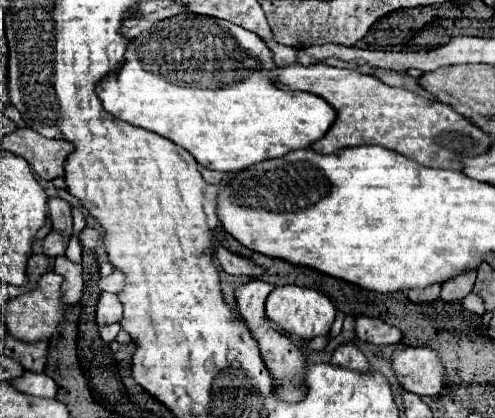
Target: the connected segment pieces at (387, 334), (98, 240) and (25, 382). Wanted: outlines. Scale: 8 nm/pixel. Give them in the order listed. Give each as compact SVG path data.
M359 316L355 322L355 334L359 340L377 344L377 346L387 346L387 344L397 344L401 342L401 330L395 326L385 324L379 318L369 318L369 316Z
M83 228L79 234L79 240L85 248L97 248L103 244L103 234L97 232L95 228Z
M27 370L21 378L15 378L11 384L17 390L21 390L23 394L41 396L41 398L55 398L57 396L57 384L47 374L37 374L37 372Z

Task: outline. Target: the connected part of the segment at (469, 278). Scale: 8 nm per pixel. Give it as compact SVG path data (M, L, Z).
M475 272L461 274L461 276L453 278L451 282L443 282L441 300L443 302L459 302L459 300L463 300L471 292L473 284L475 284Z

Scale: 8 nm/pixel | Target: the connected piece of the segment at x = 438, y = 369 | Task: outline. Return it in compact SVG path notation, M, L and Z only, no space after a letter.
M407 348L393 356L393 370L407 392L417 396L439 396L447 376L439 354L431 348Z

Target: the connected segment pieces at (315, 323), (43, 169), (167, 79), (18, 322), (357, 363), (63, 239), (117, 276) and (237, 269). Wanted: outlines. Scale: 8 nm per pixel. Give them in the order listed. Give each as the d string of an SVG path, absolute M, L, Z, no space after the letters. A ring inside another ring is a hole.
M277 286L265 304L265 314L267 318L285 334L289 336L299 336L303 340L311 340L317 336L325 336L335 320L335 306L331 300L317 290L311 288L301 288L301 286Z
M17 128L1 140L1 148L23 156L33 172L43 180L63 176L63 162L73 146L65 140L49 140L33 128Z
M177 14L133 38L121 68L97 86L97 94L109 114L175 142L203 168L241 172L263 160L281 158L291 150L309 148L335 122L335 108L325 98L309 92L283 90L267 78L267 72L275 68L273 52L255 32L211 16Z
M47 272L41 276L39 284L33 290L13 298L7 304L5 326L13 338L33 344L33 342L41 342L41 340L51 340L59 332L61 320L65 318L65 302L63 302L63 294L61 294L61 284L63 284L61 274Z
M345 342L345 344L341 344L341 346L333 352L331 362L337 364L337 366L345 366L345 368L361 370L361 372L367 372L367 370L369 370L369 362L367 362L365 354L357 348L355 342Z
M51 230L43 240L43 252L47 256L59 256L59 254L65 254L67 244L69 244L69 240L65 234L61 234L59 230Z
M115 268L109 278L101 278L101 280L99 280L99 288L101 288L101 290L107 290L107 292L119 294L119 292L125 288L125 274Z
M215 248L215 258L227 274L245 274L251 278L261 274L259 266L253 266L249 260L241 258L237 254L231 254L227 248Z

